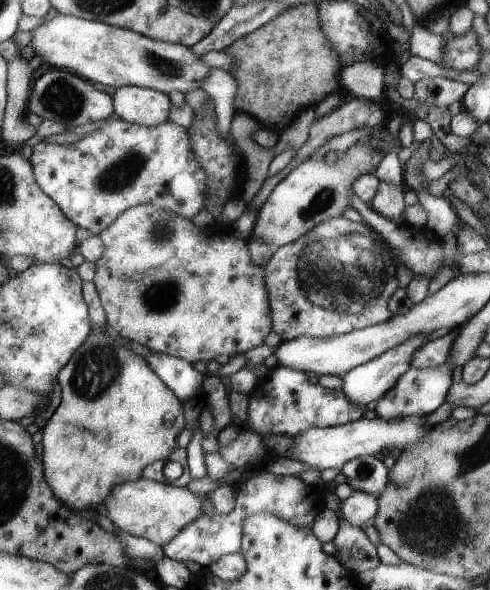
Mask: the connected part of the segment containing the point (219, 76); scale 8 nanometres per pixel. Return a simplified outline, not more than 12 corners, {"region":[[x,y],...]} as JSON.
{"region":[[212,68],[199,84],[215,102],[219,135],[234,145],[230,123],[235,78]]}

